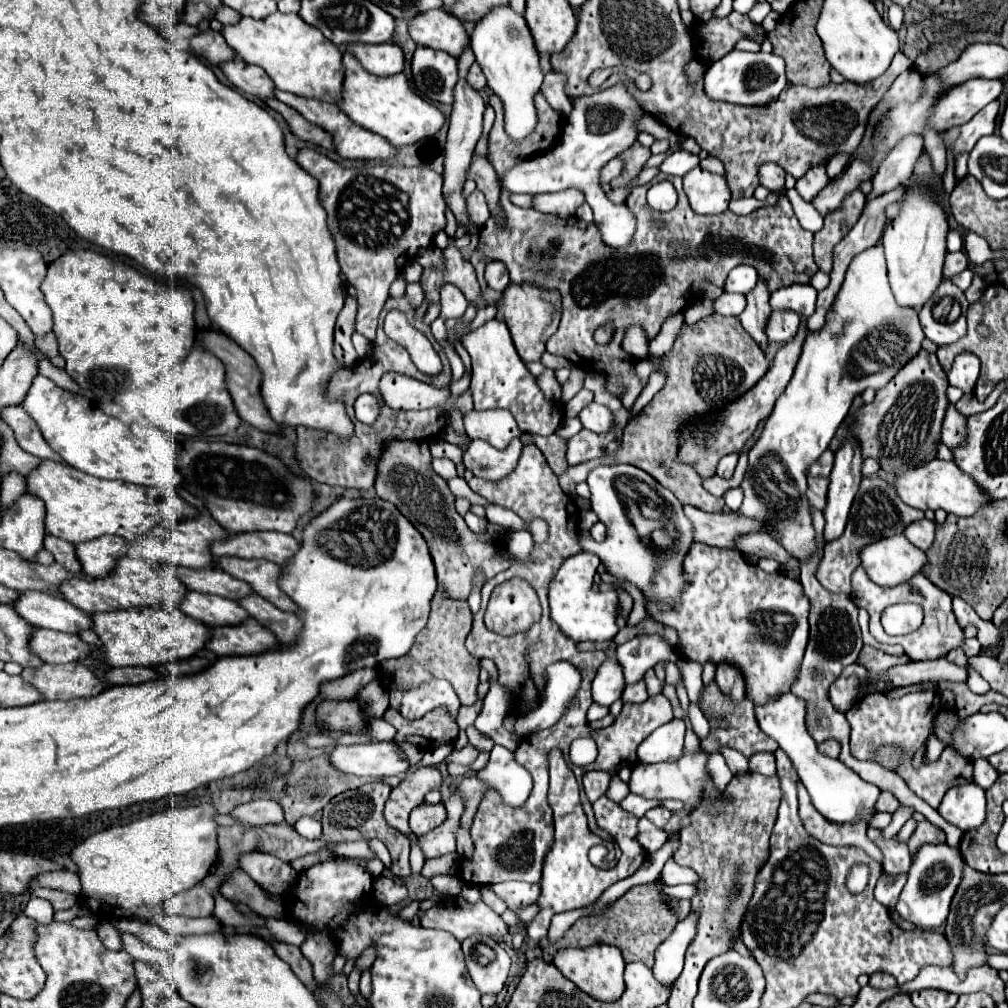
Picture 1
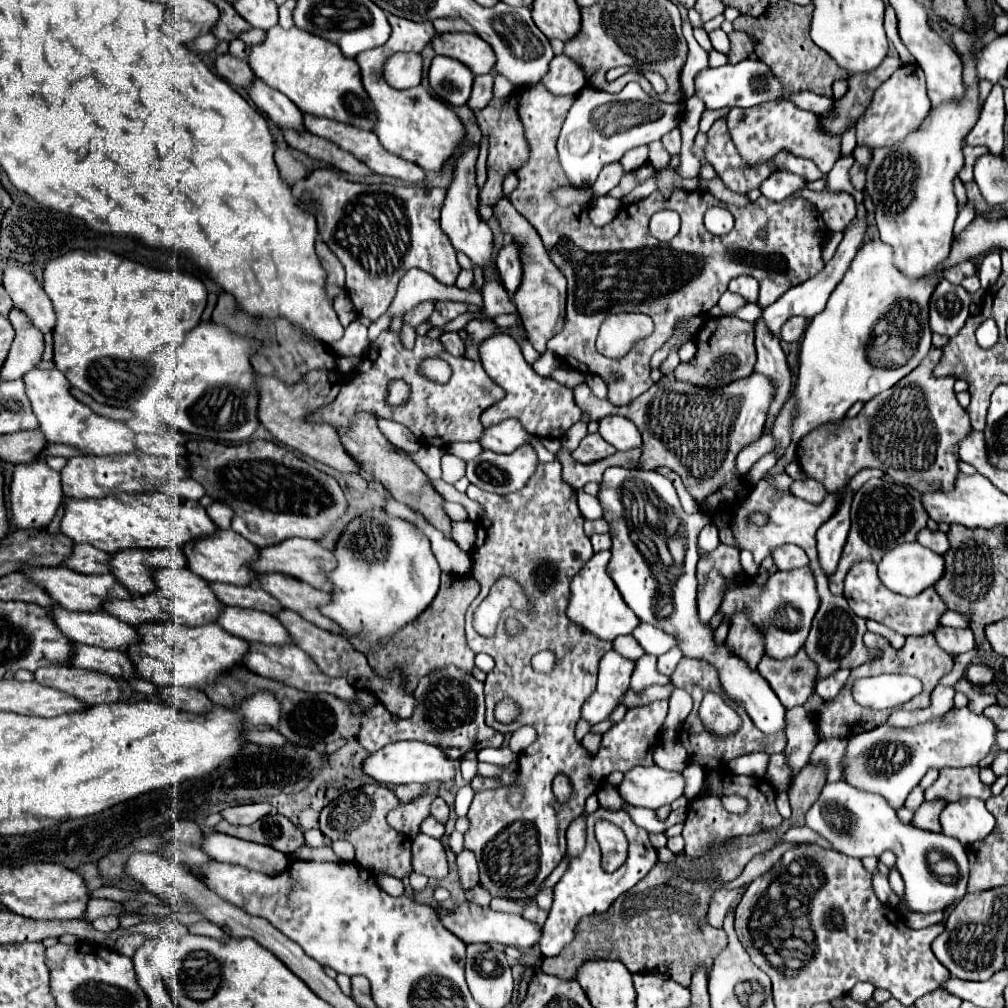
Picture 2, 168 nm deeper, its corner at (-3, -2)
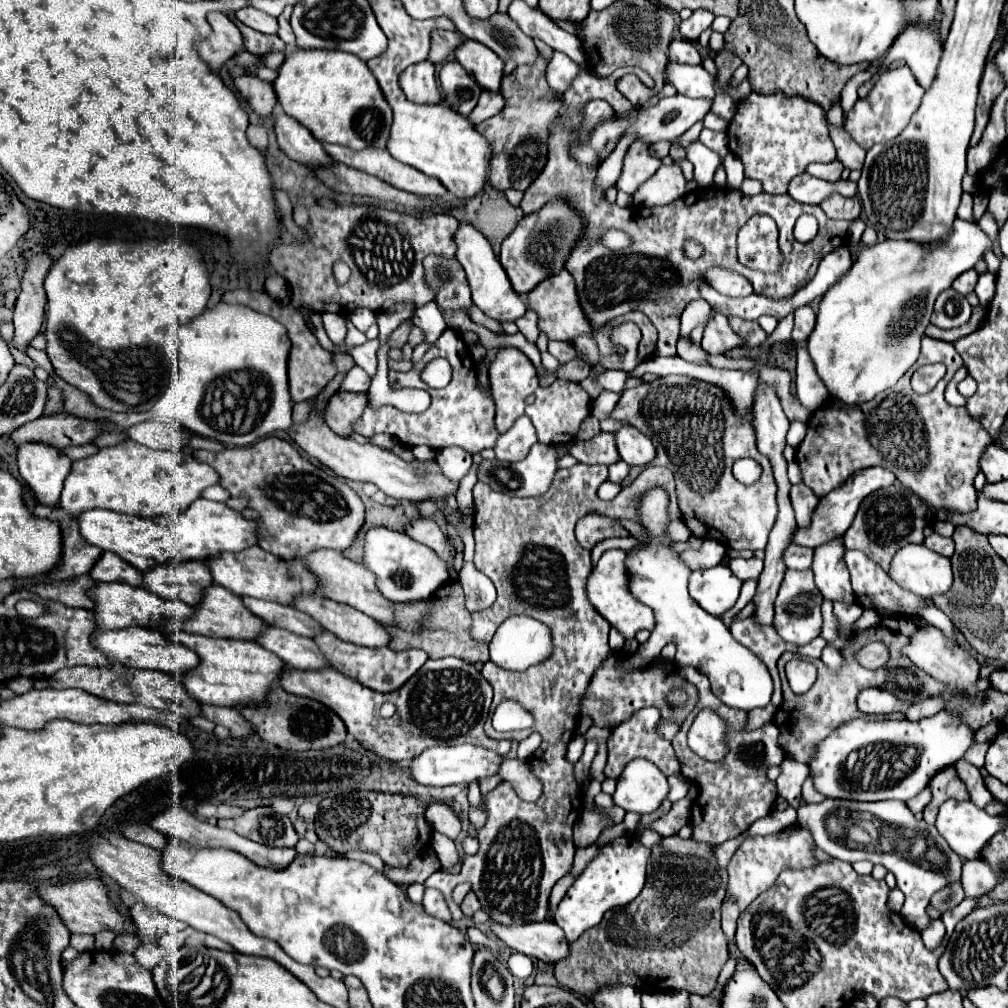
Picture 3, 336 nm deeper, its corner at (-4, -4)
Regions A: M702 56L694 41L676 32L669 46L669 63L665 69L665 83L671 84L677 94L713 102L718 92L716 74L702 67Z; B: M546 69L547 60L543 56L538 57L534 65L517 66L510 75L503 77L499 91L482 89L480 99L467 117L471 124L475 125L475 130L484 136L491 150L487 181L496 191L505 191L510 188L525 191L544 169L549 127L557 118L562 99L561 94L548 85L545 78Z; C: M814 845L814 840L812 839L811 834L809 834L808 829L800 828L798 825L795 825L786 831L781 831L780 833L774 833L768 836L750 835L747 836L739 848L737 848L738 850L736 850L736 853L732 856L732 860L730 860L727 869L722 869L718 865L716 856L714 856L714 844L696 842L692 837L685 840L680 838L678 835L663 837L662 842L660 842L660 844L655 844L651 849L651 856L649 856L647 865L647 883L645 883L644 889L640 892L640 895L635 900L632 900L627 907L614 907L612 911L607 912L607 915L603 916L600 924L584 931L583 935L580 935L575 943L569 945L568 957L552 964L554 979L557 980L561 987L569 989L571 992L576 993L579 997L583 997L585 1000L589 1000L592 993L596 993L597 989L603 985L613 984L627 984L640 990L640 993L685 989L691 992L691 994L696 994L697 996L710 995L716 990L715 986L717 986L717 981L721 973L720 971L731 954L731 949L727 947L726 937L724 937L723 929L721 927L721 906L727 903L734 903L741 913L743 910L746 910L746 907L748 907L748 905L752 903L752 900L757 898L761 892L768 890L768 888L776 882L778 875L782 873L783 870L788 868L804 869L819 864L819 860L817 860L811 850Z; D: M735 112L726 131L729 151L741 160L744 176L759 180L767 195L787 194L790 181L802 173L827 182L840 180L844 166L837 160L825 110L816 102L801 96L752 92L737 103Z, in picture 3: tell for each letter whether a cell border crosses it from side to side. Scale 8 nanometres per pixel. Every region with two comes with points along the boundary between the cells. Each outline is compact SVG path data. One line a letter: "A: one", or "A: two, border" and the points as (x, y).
A: two, border (669, 62), (685, 63), (700, 65)
B: two, border (499, 90), (504, 101), (501, 110), (475, 125)
C: two, border (727, 869), (728, 880), (726, 882), (724, 903)
D: two, border (836, 159), (827, 163), (811, 162), (804, 169), (805, 172)

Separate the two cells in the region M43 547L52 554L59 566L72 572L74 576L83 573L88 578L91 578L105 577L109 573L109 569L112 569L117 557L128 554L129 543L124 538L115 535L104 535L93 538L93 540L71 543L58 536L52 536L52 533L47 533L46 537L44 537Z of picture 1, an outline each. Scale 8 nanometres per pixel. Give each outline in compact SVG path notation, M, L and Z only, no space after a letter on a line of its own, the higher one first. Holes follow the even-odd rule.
M47 533L44 537L43 547L52 554L59 566L72 572L74 576L81 573L82 565L76 557L73 543L66 542L58 536L52 536L52 533Z
M104 535L93 540L73 543L75 554L82 565L81 573L88 578L105 577L119 556L128 554L129 543L115 535Z

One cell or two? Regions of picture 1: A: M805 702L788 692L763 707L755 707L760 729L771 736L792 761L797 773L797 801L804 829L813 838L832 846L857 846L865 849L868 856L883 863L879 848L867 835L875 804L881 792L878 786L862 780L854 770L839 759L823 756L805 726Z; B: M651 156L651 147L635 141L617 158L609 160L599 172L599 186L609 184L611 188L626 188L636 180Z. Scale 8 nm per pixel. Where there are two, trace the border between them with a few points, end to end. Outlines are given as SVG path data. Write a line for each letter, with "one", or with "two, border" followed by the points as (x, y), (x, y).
A: two, border (798, 777), (811, 803), (826, 818), (838, 823), (862, 819), (867, 822)
B: two, border (616, 158), (621, 161), (622, 169), (608, 183)

